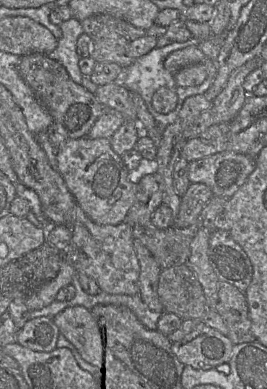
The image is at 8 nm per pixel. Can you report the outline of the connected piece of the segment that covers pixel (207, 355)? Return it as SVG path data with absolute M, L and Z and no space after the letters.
M199 321L183 339L172 342L172 351L184 365L192 366L195 369L209 370L225 363L229 365L233 345L226 335Z

